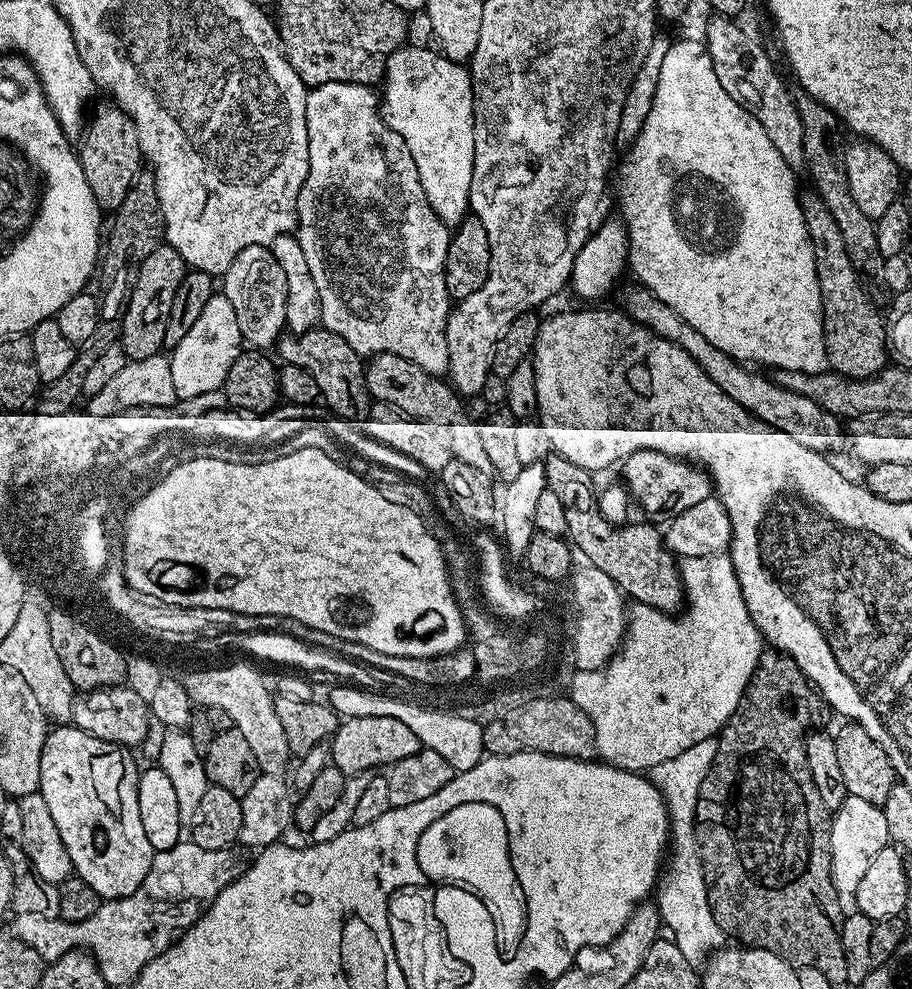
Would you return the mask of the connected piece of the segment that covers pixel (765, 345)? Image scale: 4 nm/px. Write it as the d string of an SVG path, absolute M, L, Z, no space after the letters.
M680 40L672 44L664 52L660 60L660 73L656 76L656 92L651 93L650 103L644 114L644 125L640 127L638 138L627 149L624 165L620 168L620 212L622 223L628 229L628 264L630 272L637 276L639 283L670 310L674 310L702 338L714 342L718 350L741 362L769 364L772 370L781 368L802 374L818 374L829 371L828 355L824 345L824 313L820 306L820 291L814 266L814 254L808 237L808 226L804 221L804 210L800 205L797 173L774 150L774 142L766 138L766 130L745 110L726 90L722 90L722 82L718 82L718 74L714 72L714 62L710 58L707 47L696 40Z

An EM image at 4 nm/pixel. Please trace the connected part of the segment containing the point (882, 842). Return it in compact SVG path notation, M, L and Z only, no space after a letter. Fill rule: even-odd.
M846 797L842 806L831 817L830 830L830 866L832 867L832 884L837 893L855 893L858 882L862 882L862 874L866 874L870 862L882 851L889 847L886 814L879 804L871 804L863 798Z

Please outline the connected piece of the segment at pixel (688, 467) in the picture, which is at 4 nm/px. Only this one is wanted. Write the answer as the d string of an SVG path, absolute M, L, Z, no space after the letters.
M643 448L627 456L622 461L624 468L623 483L626 485L634 504L641 508L643 515L664 516L671 518L682 514L682 510L690 510L690 506L702 502L713 495L714 485L711 476L703 468L678 456L662 454L656 450Z

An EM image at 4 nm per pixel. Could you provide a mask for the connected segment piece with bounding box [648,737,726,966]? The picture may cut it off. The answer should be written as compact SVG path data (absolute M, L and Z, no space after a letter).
M715 737L703 739L685 753L660 762L648 772L649 780L659 789L668 807L670 829L670 855L658 886L656 905L663 927L672 931L669 932L671 939L675 940L678 950L686 954L693 966L703 965L710 954L715 953L726 940L710 910L708 884L697 852L695 832L697 799L704 781L711 775L712 764L718 752L719 741Z

